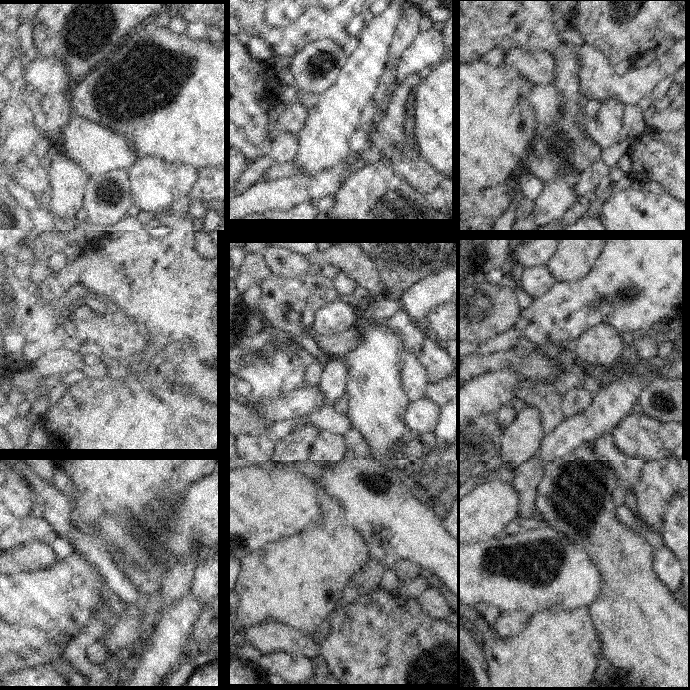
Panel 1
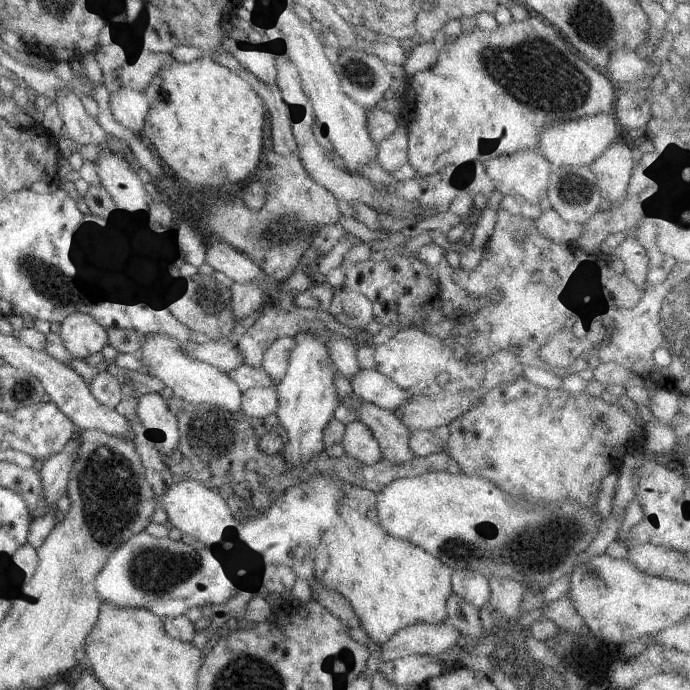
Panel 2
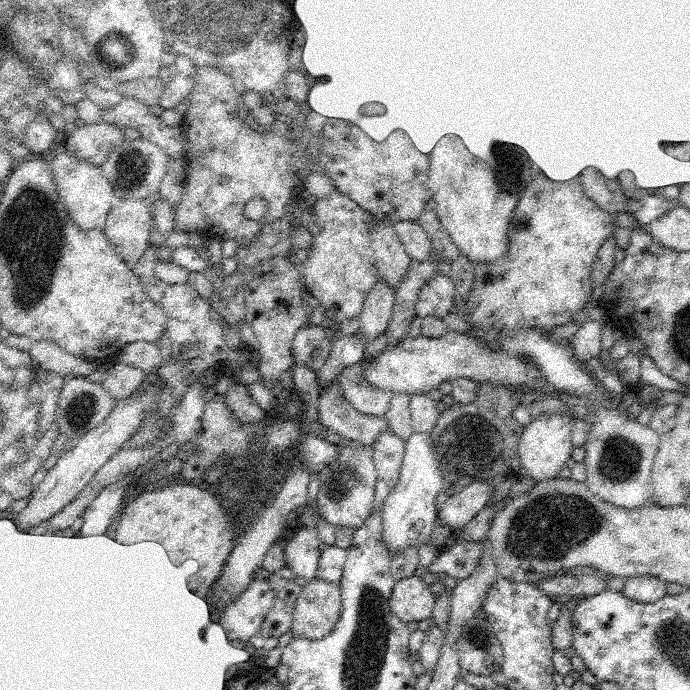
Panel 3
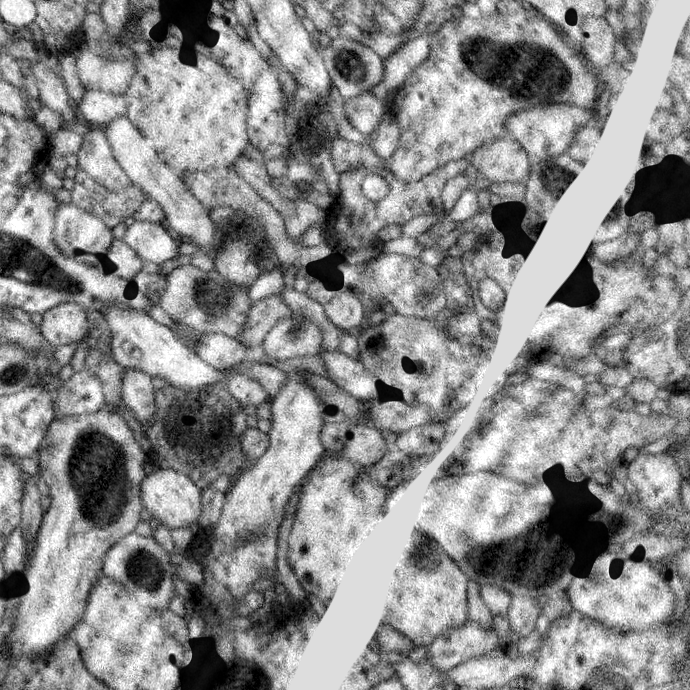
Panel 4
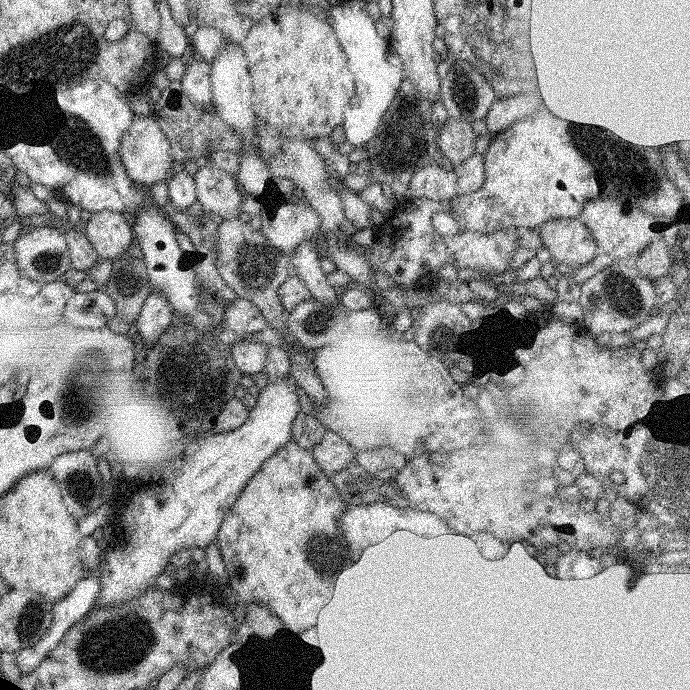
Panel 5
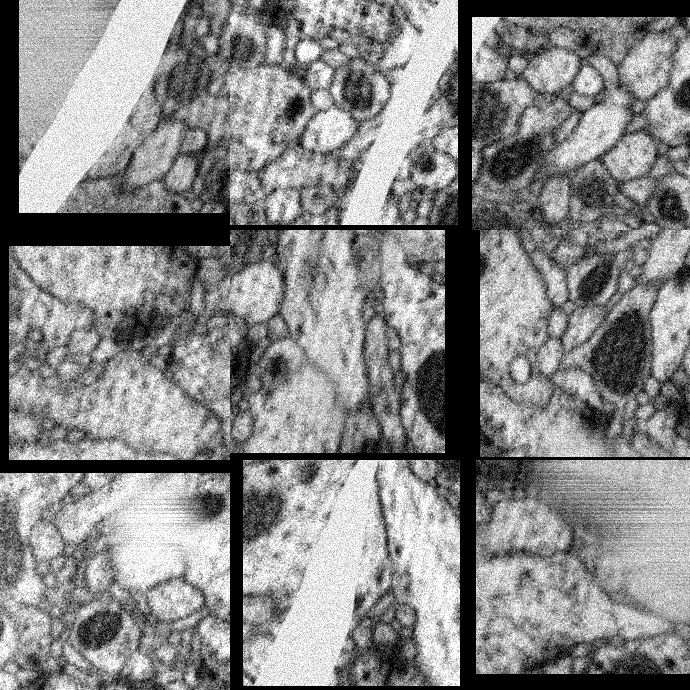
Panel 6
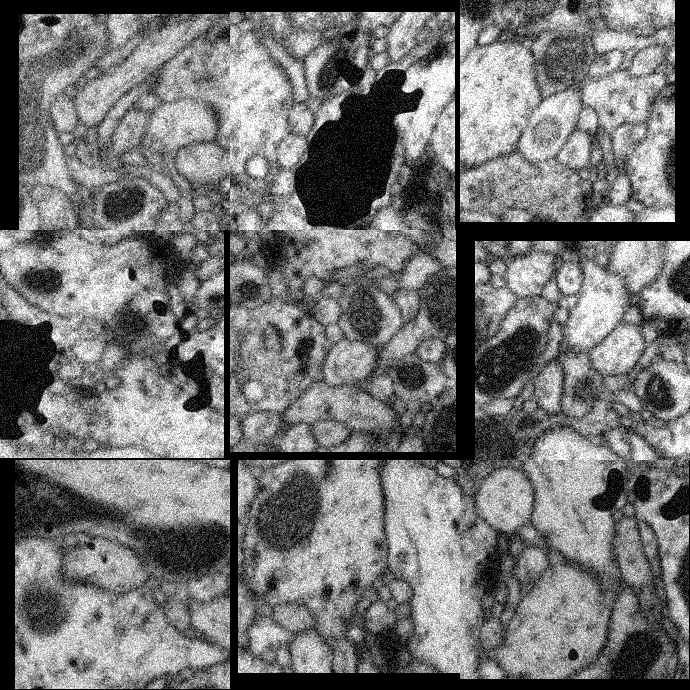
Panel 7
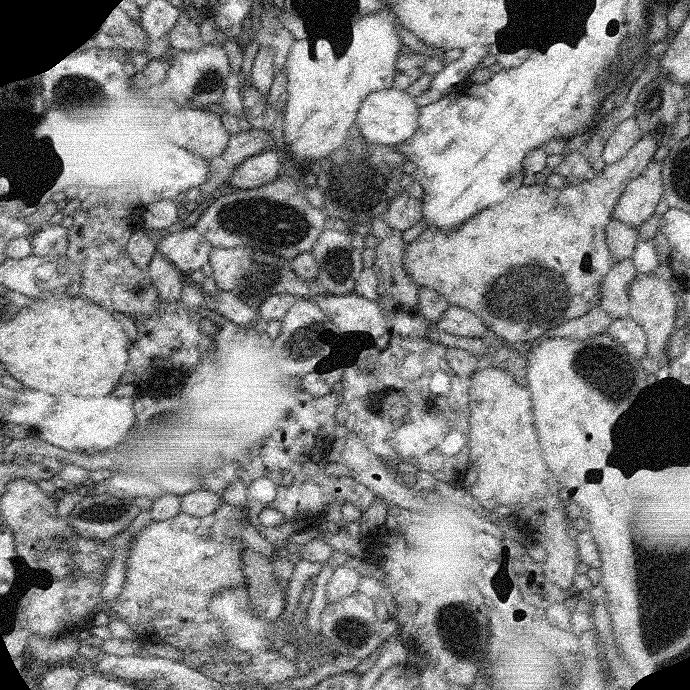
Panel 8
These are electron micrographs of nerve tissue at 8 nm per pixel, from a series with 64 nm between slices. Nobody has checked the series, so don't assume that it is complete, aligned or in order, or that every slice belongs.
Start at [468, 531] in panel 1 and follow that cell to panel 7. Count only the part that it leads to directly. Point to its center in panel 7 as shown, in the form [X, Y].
[505, 501]

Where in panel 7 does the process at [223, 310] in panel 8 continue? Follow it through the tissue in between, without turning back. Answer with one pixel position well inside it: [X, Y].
[421, 267]

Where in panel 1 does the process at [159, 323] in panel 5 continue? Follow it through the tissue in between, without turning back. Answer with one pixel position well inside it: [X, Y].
[521, 442]

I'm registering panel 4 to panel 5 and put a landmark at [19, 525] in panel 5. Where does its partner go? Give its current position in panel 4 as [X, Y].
[105, 631]

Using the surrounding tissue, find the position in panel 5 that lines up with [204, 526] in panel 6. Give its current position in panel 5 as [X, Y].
[580, 157]

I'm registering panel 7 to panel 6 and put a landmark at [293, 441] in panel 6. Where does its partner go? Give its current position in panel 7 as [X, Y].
[548, 643]

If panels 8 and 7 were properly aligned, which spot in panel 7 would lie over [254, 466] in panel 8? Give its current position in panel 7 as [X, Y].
[288, 215]

